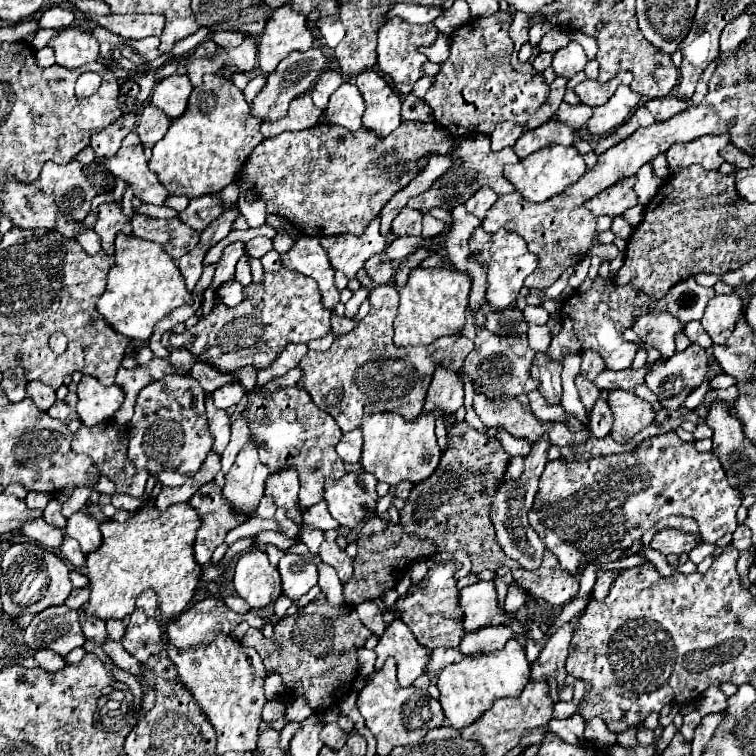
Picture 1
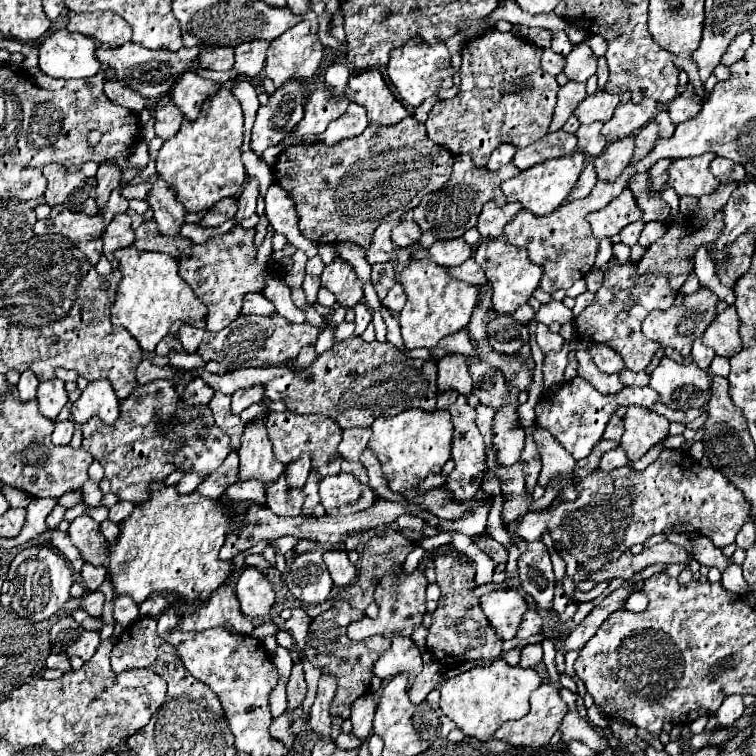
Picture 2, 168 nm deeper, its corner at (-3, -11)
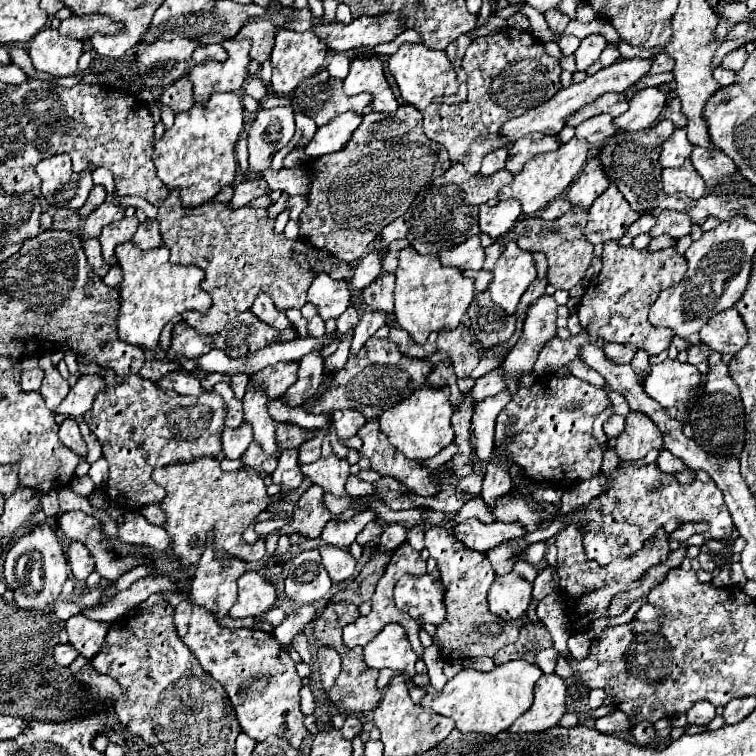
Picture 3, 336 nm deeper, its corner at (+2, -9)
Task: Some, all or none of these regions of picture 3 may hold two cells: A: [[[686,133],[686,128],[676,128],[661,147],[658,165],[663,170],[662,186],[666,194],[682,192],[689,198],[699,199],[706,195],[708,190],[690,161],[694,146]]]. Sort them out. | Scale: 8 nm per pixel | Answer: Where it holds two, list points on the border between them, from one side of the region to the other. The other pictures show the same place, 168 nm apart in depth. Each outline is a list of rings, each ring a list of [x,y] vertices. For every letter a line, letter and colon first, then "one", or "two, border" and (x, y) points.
A: two, border (689, 158), (687, 157), (675, 167), (662, 169)

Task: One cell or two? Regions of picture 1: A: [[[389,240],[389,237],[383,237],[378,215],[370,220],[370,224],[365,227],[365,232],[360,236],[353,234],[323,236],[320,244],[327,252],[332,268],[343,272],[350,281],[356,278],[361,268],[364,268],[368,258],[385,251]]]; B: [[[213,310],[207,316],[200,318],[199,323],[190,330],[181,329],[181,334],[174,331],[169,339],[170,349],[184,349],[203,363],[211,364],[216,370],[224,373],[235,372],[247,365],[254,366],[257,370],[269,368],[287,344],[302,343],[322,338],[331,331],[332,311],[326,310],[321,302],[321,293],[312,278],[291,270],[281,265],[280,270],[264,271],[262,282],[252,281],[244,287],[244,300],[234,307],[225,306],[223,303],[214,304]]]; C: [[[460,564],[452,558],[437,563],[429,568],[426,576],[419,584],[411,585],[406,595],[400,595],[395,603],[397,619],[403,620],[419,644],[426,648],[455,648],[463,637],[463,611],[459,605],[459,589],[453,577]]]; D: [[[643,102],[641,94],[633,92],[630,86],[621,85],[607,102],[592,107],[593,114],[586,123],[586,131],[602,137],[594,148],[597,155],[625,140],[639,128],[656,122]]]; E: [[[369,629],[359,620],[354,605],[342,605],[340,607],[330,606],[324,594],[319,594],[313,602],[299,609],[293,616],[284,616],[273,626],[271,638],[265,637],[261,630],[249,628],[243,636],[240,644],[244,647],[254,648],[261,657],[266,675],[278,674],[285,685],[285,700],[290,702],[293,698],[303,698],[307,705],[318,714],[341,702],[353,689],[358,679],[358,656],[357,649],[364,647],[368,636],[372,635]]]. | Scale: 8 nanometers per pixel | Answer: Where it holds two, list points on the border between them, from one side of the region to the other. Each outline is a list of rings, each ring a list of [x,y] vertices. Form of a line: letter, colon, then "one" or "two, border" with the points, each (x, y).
A: one
B: one
C: one
D: two, border (642, 104), (623, 123), (602, 137)
E: one

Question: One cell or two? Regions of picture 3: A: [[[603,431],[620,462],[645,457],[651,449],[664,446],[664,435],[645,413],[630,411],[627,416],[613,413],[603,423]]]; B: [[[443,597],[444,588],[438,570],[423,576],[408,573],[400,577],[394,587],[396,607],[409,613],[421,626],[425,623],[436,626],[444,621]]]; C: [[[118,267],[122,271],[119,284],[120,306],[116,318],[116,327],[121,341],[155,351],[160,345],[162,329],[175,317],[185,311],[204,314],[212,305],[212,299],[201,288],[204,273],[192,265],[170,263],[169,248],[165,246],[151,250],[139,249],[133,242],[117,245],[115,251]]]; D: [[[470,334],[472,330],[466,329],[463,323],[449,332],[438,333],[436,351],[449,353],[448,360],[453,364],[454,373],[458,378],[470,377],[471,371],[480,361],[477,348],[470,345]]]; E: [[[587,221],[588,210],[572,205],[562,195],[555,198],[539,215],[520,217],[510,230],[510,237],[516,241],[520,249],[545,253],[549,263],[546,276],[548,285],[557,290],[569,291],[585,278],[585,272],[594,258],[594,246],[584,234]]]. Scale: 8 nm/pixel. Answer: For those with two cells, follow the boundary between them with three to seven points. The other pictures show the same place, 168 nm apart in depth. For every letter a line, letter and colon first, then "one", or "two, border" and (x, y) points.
A: two, border (626, 416), (622, 430), (612, 443)
B: one
C: one
D: one
E: two, border (573, 206), (556, 218), (546, 219), (539, 216)

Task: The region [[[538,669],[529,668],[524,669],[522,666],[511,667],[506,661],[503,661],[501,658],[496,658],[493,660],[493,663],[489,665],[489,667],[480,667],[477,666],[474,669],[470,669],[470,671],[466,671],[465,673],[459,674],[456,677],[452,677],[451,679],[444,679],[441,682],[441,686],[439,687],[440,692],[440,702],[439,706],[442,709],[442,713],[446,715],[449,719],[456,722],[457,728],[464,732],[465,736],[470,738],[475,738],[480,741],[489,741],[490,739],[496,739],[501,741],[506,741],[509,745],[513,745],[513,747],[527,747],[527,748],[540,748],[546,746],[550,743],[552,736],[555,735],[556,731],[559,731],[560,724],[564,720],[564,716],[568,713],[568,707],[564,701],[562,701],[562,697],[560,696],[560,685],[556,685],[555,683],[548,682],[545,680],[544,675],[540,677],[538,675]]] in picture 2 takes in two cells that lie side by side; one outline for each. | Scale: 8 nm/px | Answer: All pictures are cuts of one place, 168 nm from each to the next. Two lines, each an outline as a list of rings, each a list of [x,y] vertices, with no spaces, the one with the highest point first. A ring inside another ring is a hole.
[[[496,658],[489,667],[477,666],[470,671],[459,674],[451,679],[444,679],[439,687],[440,702],[439,706],[442,713],[449,719],[456,722],[457,728],[464,732],[465,736],[475,738],[480,741],[489,741],[494,737],[501,725],[506,721],[522,719],[530,711],[530,696],[535,689],[538,689],[545,680],[544,675],[538,675],[538,669],[524,669],[522,666],[511,667],[501,658]]]
[[[544,680],[530,696],[530,711],[522,719],[506,721],[494,735],[493,739],[506,741],[513,747],[540,748],[550,743],[552,736],[559,731],[568,707],[560,696],[560,685]]]

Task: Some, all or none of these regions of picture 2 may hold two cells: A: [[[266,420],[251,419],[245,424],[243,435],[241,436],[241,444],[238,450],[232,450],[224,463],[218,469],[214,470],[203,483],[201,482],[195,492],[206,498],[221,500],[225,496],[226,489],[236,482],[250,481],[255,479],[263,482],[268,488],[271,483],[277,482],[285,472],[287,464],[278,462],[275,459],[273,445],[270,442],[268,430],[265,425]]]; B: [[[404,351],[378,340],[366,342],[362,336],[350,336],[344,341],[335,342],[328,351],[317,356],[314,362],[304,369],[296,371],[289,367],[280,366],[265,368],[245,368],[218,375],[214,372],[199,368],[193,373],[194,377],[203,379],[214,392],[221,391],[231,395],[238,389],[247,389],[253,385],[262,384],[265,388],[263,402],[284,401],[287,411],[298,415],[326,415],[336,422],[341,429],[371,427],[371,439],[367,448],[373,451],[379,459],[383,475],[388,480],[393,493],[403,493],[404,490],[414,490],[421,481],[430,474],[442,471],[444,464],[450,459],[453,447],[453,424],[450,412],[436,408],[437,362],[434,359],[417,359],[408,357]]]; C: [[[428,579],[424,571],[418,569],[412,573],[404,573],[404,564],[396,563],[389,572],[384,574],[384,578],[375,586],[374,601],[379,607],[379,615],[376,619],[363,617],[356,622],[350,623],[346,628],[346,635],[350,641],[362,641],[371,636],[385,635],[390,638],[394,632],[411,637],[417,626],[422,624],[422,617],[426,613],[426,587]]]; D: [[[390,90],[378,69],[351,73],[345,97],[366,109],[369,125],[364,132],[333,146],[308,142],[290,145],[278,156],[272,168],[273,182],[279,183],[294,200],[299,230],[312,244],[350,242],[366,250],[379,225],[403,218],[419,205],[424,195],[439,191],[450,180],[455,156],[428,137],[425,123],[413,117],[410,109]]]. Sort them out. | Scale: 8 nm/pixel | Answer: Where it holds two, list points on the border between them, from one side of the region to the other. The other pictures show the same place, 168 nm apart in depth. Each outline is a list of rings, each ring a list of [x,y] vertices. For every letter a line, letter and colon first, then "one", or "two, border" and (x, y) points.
A: two, border (237, 450), (238, 466), (239, 481)
B: two, border (437, 409), (407, 408), (398, 414), (379, 416), (371, 426)
C: one
D: two, border (410, 113), (393, 125), (369, 124)

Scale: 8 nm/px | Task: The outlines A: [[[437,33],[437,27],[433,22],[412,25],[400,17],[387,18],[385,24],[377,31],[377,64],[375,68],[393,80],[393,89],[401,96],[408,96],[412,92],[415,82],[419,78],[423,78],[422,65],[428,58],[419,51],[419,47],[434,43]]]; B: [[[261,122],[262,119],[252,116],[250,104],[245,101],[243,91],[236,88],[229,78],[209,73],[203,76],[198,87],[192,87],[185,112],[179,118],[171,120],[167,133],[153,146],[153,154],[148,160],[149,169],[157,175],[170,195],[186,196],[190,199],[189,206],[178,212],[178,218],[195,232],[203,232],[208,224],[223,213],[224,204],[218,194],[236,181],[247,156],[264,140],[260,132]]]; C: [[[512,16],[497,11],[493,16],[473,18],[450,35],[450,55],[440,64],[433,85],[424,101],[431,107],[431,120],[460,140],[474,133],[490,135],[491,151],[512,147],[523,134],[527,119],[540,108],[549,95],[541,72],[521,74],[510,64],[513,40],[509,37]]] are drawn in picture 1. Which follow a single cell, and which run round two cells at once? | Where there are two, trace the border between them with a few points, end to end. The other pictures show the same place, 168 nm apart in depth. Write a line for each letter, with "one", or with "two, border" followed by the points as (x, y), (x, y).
A: one
B: two, border (217, 195), (198, 195), (190, 199)
C: two, border (523, 127), (519, 123), (506, 120), (500, 122), (490, 132), (490, 135)

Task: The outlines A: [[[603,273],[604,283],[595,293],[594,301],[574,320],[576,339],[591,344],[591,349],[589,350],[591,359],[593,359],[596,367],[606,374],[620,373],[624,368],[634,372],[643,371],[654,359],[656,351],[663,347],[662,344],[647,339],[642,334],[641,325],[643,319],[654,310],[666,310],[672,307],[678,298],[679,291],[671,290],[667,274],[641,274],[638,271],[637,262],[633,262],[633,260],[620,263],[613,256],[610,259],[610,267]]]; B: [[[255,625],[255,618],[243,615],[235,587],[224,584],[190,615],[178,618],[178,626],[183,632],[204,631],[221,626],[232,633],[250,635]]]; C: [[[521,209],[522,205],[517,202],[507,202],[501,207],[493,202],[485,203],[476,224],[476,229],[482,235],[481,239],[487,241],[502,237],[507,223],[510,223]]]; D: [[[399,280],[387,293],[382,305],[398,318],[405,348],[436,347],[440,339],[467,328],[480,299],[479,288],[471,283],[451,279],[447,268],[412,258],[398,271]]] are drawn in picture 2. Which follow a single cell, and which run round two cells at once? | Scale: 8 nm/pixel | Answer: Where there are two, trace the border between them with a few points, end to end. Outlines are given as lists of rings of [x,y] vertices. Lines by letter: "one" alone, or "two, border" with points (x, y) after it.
A: two, border (591, 344), (602, 343), (613, 348), (621, 357), (625, 367)
B: one
C: one
D: two, border (398, 280), (403, 289), (405, 300), (397, 316)

